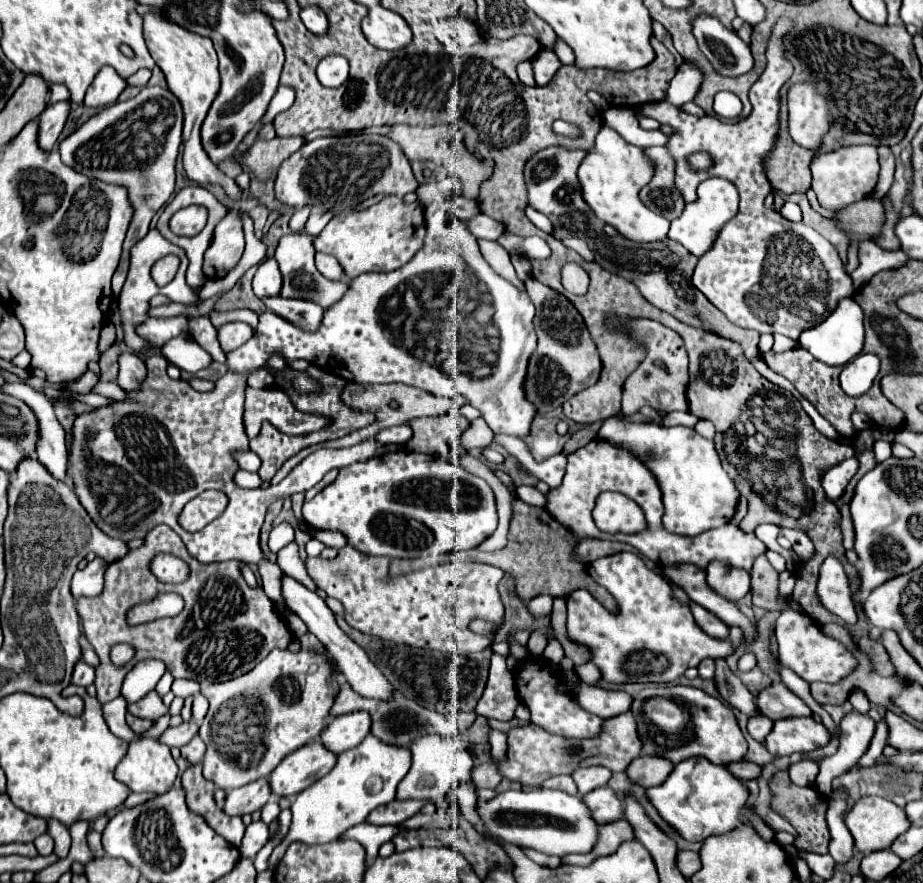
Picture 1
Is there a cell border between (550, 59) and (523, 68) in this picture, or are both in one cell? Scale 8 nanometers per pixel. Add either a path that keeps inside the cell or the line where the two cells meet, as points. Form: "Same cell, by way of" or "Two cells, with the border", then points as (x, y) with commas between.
Two cells, with the border (531, 60), (531, 65), (533, 67), (536, 79), (536, 86)

